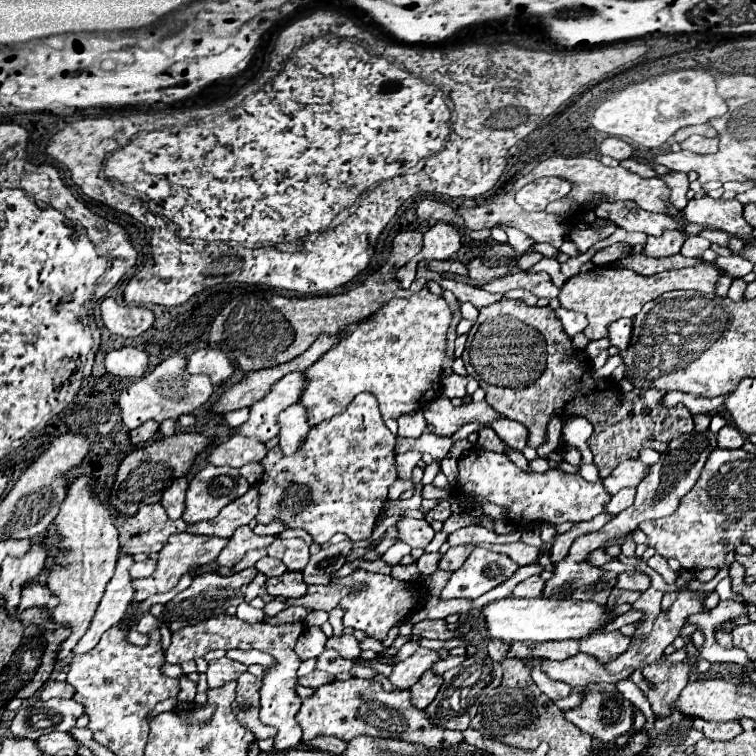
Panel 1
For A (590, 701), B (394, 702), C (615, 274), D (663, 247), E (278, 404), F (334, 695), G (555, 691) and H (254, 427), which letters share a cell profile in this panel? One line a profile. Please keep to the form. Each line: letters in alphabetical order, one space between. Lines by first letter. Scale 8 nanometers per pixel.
A
B F
C
D
E H
G

